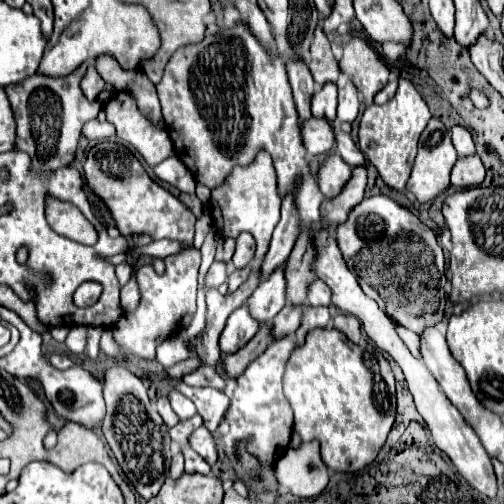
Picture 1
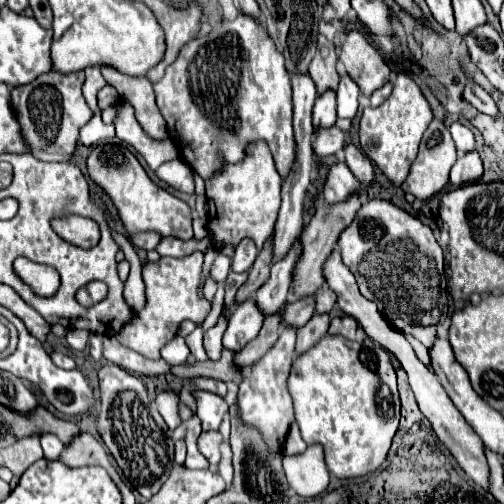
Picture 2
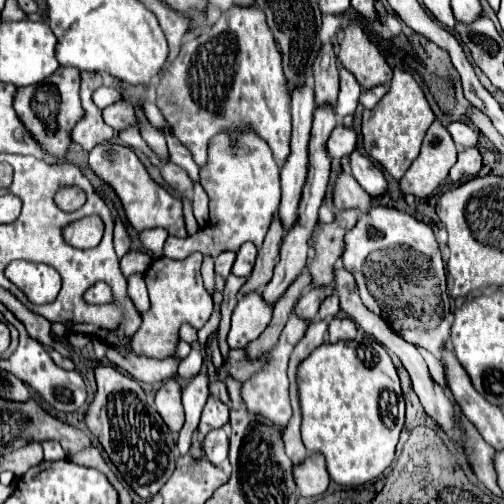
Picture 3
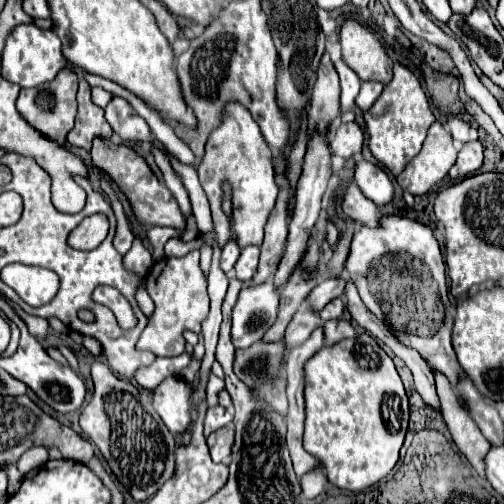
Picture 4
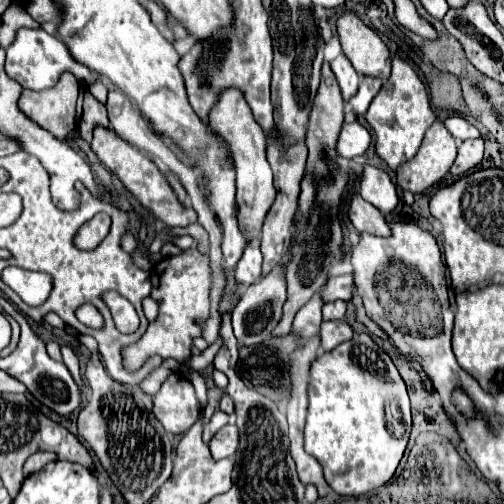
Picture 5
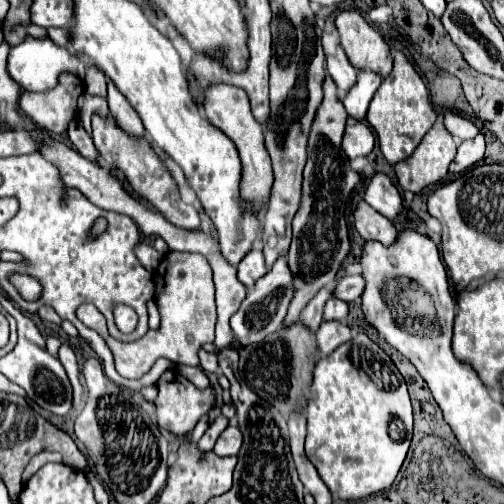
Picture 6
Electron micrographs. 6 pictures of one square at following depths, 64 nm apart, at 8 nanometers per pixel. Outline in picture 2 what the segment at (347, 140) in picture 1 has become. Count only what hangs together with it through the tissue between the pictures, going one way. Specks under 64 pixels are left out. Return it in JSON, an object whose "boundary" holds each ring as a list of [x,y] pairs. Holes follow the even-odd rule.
{"boundary":[[[348,144],[344,150],[344,158],[348,168],[352,170],[352,174],[358,178],[358,182],[368,188],[376,182],[376,174],[374,174],[374,166],[372,160],[368,156],[364,156],[354,144]]]}

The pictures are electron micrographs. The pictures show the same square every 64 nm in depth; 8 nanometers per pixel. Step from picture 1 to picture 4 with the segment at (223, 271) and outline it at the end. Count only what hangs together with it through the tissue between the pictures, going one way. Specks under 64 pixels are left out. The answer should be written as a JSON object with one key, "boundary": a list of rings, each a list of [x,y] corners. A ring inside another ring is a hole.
{"boundary":[[[232,232],[230,240],[228,240],[226,246],[222,248],[220,268],[222,268],[226,274],[230,274],[230,272],[234,270],[234,264],[236,264],[236,260],[238,260],[238,256],[240,256],[240,246],[236,244],[236,236],[234,236],[234,232]]]}

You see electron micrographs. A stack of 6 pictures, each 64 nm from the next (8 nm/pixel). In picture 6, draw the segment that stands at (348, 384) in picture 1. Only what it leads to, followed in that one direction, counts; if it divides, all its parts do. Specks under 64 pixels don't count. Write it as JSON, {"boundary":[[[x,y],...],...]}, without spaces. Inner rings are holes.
{"boundary":[[[356,334],[350,342],[338,346],[330,356],[322,358],[316,368],[314,368],[314,382],[310,386],[310,394],[308,394],[308,408],[306,408],[306,416],[308,416],[308,436],[306,436],[306,456],[312,460],[312,464],[316,464],[320,478],[324,480],[324,484],[328,486],[328,490],[332,492],[332,496],[340,498],[340,500],[360,500],[366,498],[370,494],[388,490],[394,484],[394,478],[398,476],[406,454],[411,444],[413,435],[413,408],[411,399],[406,388],[406,382],[403,381],[402,374],[398,371],[390,356],[376,344],[372,342],[366,334]],[[374,372],[378,376],[384,374],[398,375],[400,380],[394,380],[394,376],[384,376],[384,380],[380,382],[382,386],[390,386],[396,388],[394,390],[385,390],[378,388],[376,380],[372,380]],[[401,419],[408,428],[410,434],[410,442],[394,442],[388,434],[388,424],[392,420]]]}

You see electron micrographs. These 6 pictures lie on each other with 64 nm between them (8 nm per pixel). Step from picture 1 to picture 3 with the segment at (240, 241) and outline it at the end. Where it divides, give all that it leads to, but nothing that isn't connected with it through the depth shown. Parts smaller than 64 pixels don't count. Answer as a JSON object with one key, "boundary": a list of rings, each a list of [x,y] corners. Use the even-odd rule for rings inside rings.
{"boundary":[[[246,242],[240,250],[238,250],[238,256],[236,256],[236,262],[234,262],[234,268],[232,268],[232,274],[236,276],[242,276],[242,278],[248,278],[252,274],[252,268],[254,268],[254,262],[256,262],[256,246],[252,242]]]}

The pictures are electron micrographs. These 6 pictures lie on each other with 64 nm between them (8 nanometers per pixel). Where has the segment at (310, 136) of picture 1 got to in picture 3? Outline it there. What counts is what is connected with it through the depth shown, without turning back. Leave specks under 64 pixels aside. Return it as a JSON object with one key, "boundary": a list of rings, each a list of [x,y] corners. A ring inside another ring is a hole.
{"boundary":[[[338,124],[330,138],[328,138],[328,154],[330,158],[346,158],[356,150],[358,144],[358,134],[354,128],[346,128],[342,124]]]}

